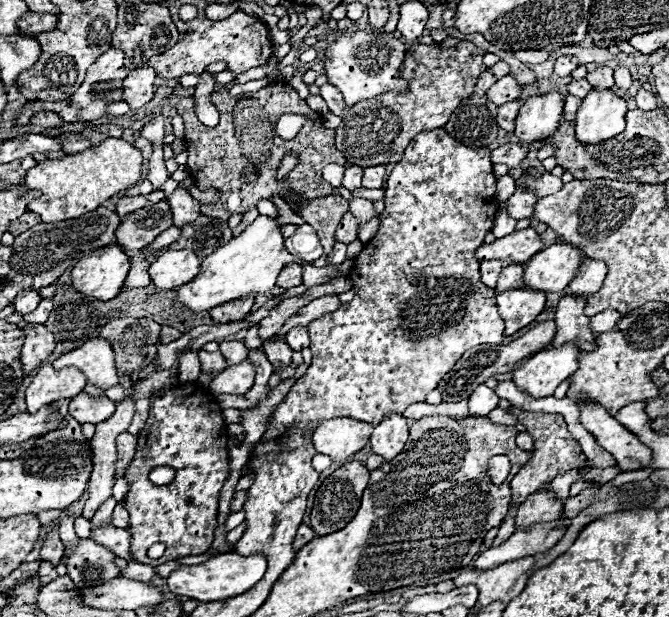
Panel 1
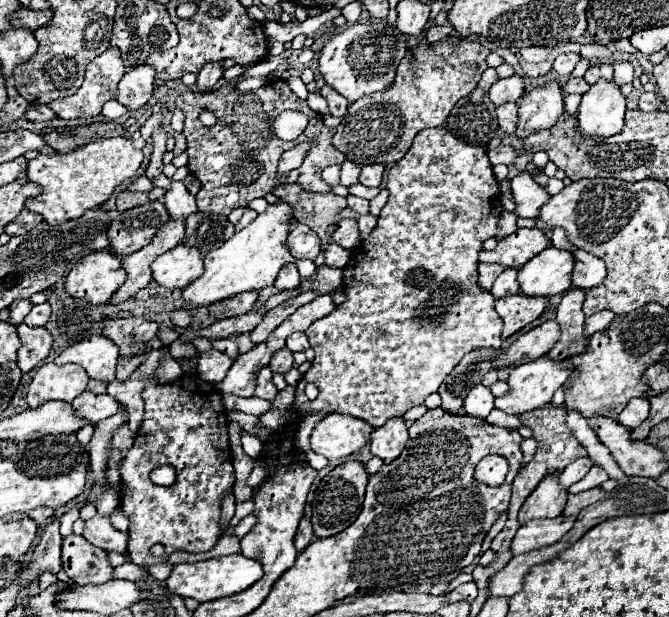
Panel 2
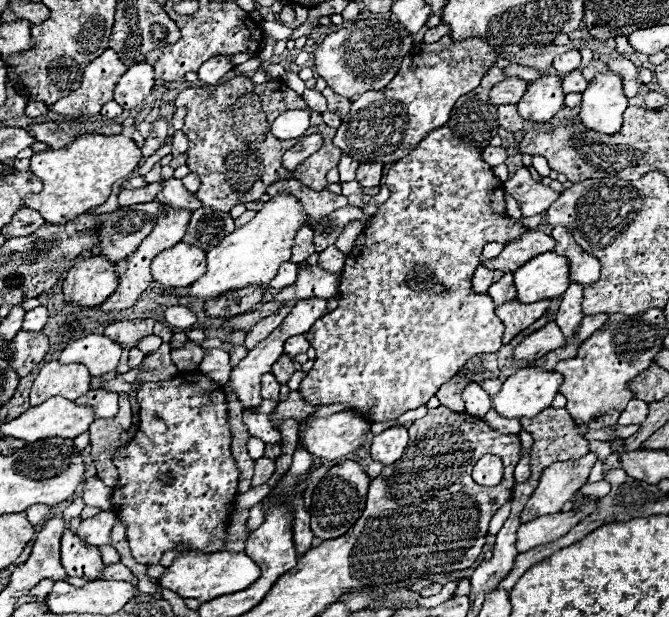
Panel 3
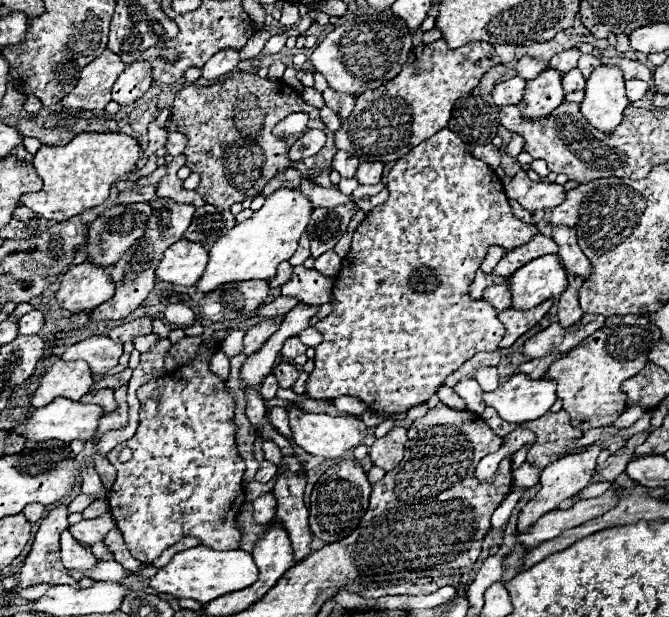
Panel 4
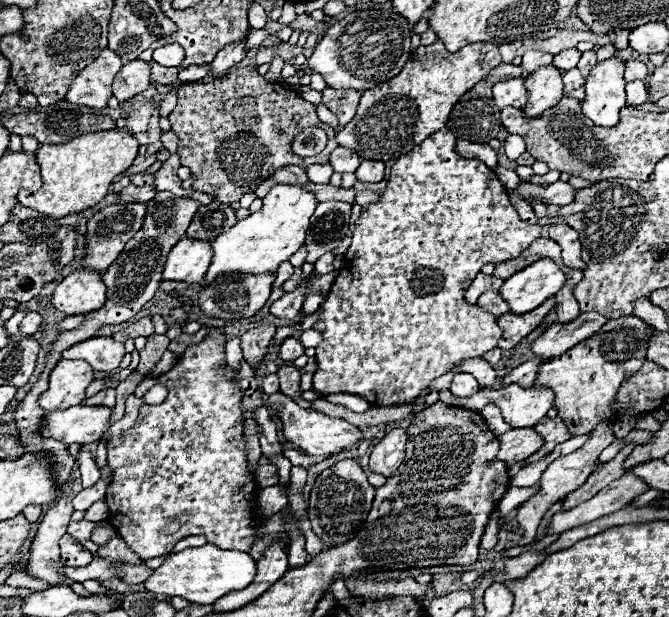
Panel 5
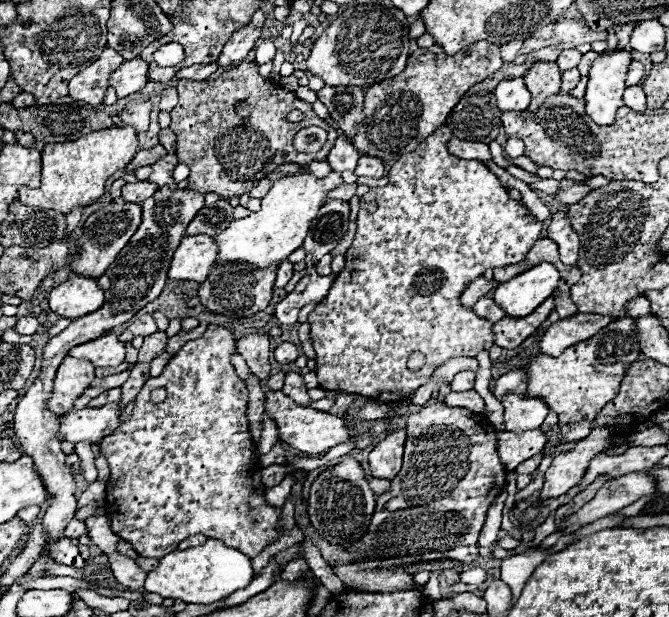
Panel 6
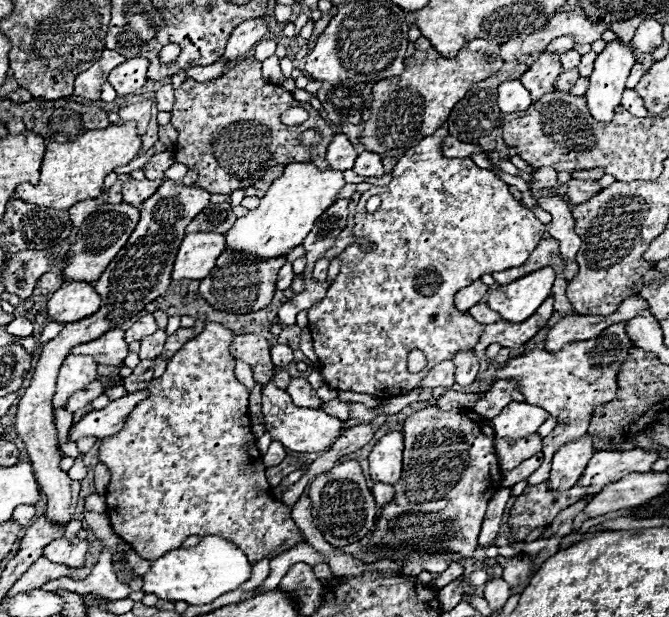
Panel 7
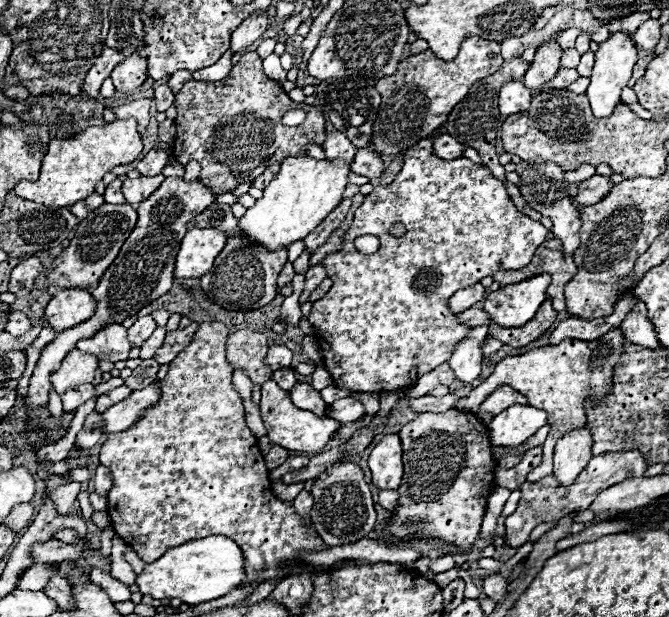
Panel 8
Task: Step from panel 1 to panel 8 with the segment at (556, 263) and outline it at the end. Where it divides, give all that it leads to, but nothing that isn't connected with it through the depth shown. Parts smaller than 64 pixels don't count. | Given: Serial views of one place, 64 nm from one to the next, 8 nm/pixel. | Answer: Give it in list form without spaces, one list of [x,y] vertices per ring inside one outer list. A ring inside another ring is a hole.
[[[538,274],[528,280],[502,286],[486,298],[484,310],[488,310],[494,324],[504,328],[522,326],[546,300],[550,280],[550,274]]]

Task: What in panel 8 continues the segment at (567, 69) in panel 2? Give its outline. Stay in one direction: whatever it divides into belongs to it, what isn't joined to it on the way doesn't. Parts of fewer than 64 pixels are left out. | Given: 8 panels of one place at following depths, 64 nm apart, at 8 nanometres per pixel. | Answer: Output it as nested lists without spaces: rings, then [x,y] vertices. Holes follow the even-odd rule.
[[[576,48],[562,52],[562,62],[560,62],[562,68],[576,68],[578,62],[580,62],[580,52]]]

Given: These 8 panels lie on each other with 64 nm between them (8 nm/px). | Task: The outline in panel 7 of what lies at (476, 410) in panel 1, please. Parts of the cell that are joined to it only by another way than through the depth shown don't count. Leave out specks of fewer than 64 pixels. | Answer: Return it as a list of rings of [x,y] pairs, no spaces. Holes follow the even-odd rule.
[[[458,352],[454,356],[454,364],[456,364],[456,384],[458,386],[470,386],[476,380],[476,372],[478,372],[478,360],[474,356],[474,352]]]

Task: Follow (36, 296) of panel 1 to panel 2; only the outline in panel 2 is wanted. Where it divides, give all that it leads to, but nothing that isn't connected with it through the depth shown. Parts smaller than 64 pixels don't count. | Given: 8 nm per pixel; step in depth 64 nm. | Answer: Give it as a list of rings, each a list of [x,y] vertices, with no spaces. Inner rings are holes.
[[[24,298],[24,300],[18,300],[18,302],[12,302],[12,306],[10,306],[10,324],[12,326],[18,326],[18,324],[22,324],[22,320],[24,320],[24,316],[32,310],[32,302],[30,302],[30,298]]]

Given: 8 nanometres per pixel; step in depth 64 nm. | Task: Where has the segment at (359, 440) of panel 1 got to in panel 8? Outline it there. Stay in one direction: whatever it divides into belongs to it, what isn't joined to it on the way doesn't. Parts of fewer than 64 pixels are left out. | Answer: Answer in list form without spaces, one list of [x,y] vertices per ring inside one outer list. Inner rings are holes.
[[[268,380],[262,384],[262,400],[260,400],[260,414],[264,420],[264,426],[268,430],[268,438],[272,444],[278,444],[286,450],[292,452],[308,452],[308,454],[318,454],[324,450],[328,440],[336,434],[340,428],[340,422],[328,416],[318,416],[310,410],[300,410],[292,404],[288,392],[278,388],[274,380]]]

